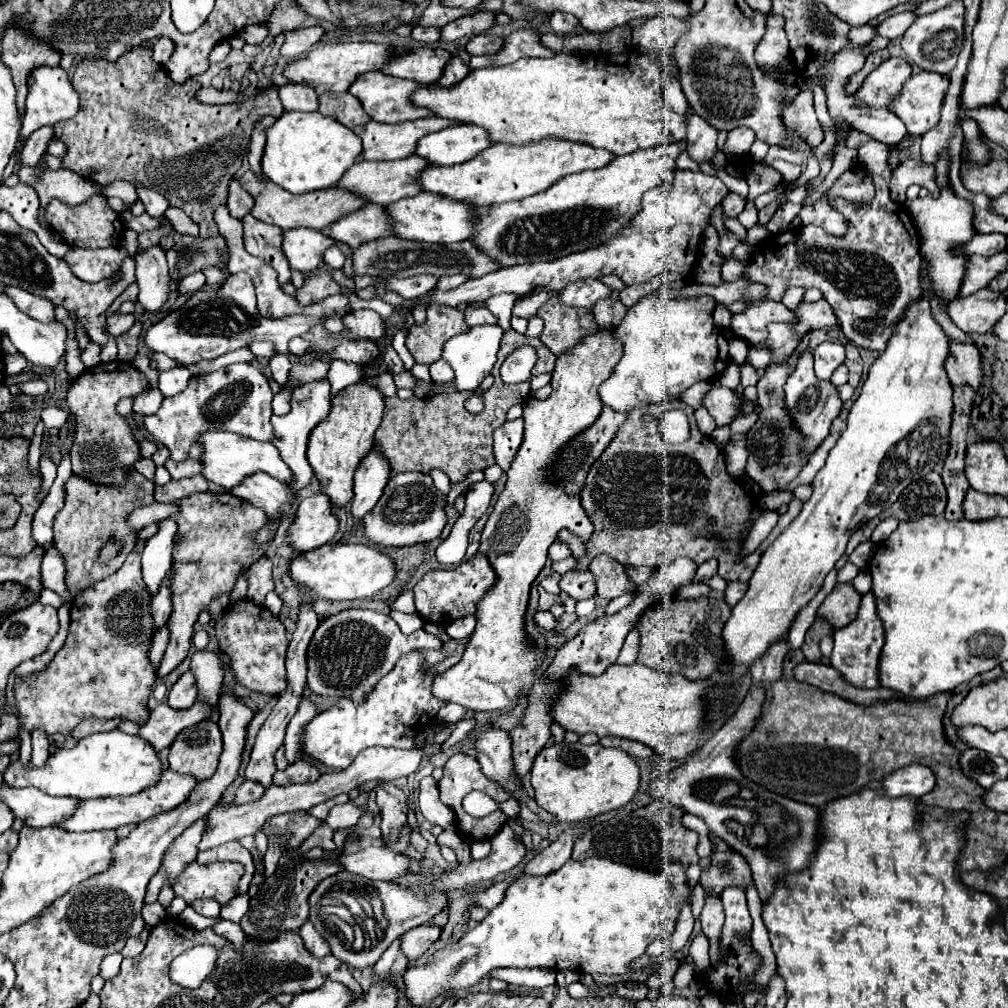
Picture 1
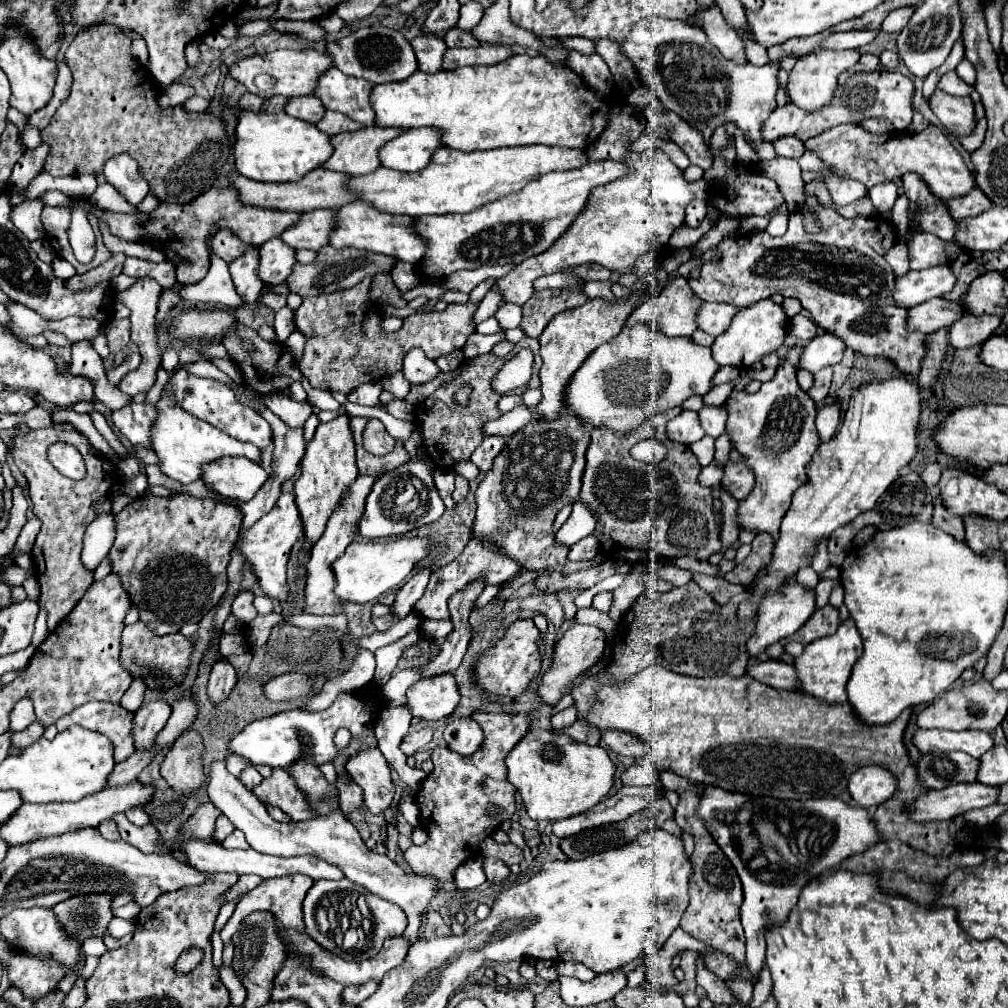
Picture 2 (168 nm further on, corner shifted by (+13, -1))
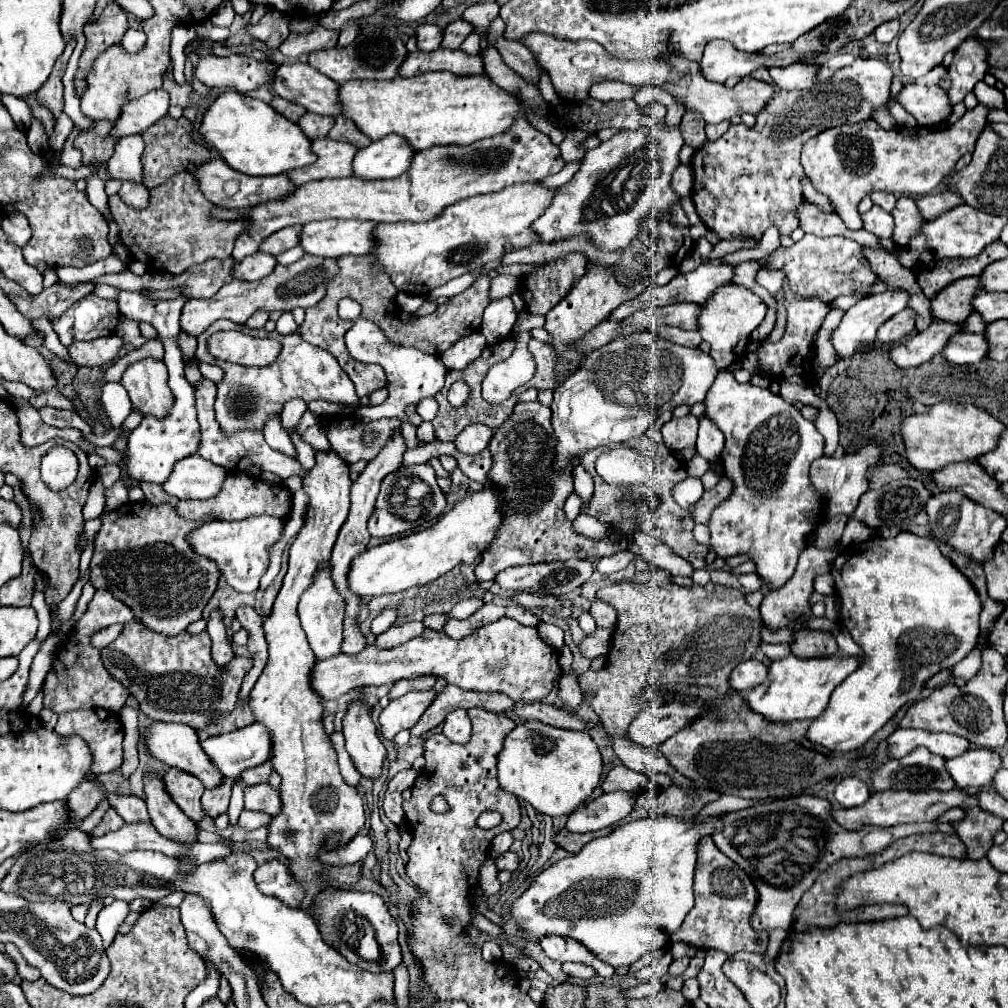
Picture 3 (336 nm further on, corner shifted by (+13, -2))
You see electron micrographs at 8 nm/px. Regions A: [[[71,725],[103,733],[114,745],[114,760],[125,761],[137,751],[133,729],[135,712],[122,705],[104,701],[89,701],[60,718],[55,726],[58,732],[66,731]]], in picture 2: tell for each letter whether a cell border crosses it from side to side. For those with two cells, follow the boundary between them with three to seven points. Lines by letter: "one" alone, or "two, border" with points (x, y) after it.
A: one

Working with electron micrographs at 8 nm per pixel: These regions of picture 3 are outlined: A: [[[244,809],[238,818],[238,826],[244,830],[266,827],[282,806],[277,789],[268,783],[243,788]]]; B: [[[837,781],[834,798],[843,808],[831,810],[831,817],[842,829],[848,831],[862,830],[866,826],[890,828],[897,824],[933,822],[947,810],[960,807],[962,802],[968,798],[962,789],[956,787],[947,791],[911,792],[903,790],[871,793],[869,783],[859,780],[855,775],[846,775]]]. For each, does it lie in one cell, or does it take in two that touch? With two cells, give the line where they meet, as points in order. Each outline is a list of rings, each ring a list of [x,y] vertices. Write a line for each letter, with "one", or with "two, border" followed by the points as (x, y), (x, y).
A: two, border (244, 809), (261, 811), (272, 816)
B: two, border (871, 793), (867, 800), (860, 805), (843, 808)

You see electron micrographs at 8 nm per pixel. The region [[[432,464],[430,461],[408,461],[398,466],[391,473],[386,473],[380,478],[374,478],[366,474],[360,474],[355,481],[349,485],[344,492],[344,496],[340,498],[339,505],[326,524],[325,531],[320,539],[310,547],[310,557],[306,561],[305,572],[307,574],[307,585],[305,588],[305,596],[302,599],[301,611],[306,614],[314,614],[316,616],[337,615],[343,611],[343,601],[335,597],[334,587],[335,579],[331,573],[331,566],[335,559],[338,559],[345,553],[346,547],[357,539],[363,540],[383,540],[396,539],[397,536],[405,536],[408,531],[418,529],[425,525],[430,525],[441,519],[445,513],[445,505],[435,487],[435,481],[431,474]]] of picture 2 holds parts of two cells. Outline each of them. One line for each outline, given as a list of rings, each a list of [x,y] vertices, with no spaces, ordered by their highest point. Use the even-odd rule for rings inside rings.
[[[408,461],[391,473],[377,478],[365,503],[364,514],[358,524],[363,540],[396,539],[408,531],[430,525],[441,519],[445,505],[435,487],[430,461]]]
[[[360,474],[355,481],[349,485],[344,492],[344,496],[340,498],[339,505],[326,524],[325,531],[320,539],[310,547],[310,557],[306,561],[305,572],[307,574],[307,585],[305,588],[305,596],[302,599],[301,611],[306,614],[314,614],[316,616],[337,615],[343,611],[343,601],[335,597],[334,587],[335,579],[331,573],[331,566],[335,559],[338,559],[345,553],[346,547],[359,539],[358,524],[364,514],[366,499],[374,486],[377,478]]]

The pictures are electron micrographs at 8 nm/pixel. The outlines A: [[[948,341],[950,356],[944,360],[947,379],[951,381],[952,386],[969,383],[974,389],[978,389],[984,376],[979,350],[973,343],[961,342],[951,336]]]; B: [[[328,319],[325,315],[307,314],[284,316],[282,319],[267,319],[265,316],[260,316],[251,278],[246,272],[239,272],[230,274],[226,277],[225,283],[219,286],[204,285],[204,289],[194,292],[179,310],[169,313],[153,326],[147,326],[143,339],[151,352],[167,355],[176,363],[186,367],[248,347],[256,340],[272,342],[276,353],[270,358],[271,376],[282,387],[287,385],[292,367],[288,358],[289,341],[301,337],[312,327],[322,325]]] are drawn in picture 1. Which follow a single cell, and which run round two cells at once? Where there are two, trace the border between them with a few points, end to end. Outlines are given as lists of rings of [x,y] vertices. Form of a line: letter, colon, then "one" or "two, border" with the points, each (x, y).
A: one
B: one

